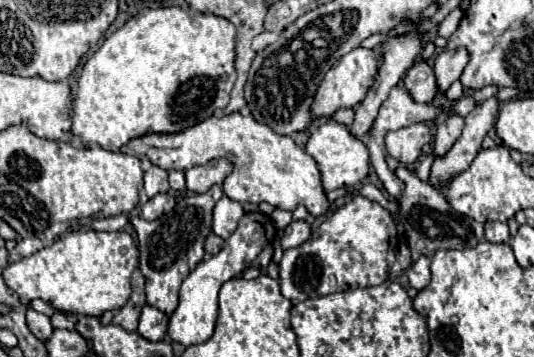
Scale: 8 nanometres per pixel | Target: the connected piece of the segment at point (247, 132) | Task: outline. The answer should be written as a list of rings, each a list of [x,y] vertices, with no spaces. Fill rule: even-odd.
[[[240,113],[208,117],[206,121],[174,135],[146,135],[130,141],[130,147],[146,155],[154,165],[162,169],[192,169],[192,165],[208,163],[216,157],[228,157],[234,165],[232,173],[224,181],[224,193],[234,201],[248,203],[270,203],[272,207],[294,211],[296,207],[306,207],[310,215],[324,217],[332,213],[332,201],[328,199],[324,187],[320,185],[320,171],[316,161],[300,149],[292,137],[278,135],[268,125],[258,123],[254,117],[244,117]]]

